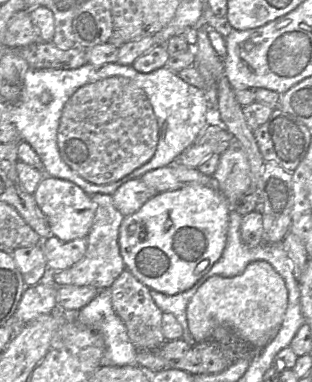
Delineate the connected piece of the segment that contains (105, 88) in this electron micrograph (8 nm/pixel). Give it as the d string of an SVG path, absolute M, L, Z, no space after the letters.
M113 76L80 87L66 102L57 131L63 161L88 182L105 185L119 181L154 155L159 129L143 89L133 80Z

